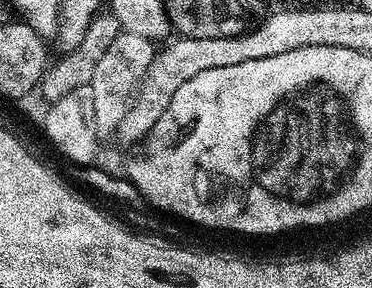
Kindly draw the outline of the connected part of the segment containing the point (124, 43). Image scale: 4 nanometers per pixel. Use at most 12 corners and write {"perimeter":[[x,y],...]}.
{"perimeter":[[121,31],[88,83],[98,136],[114,134],[154,42]]}

